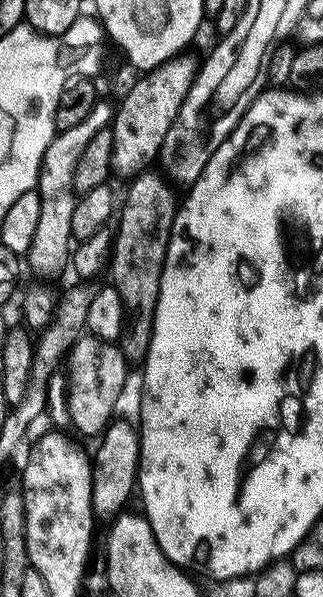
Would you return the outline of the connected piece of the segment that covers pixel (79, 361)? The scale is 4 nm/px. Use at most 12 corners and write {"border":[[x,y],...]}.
{"border":[[83,335],[67,354],[69,421],[100,438],[125,389],[120,344]]}

